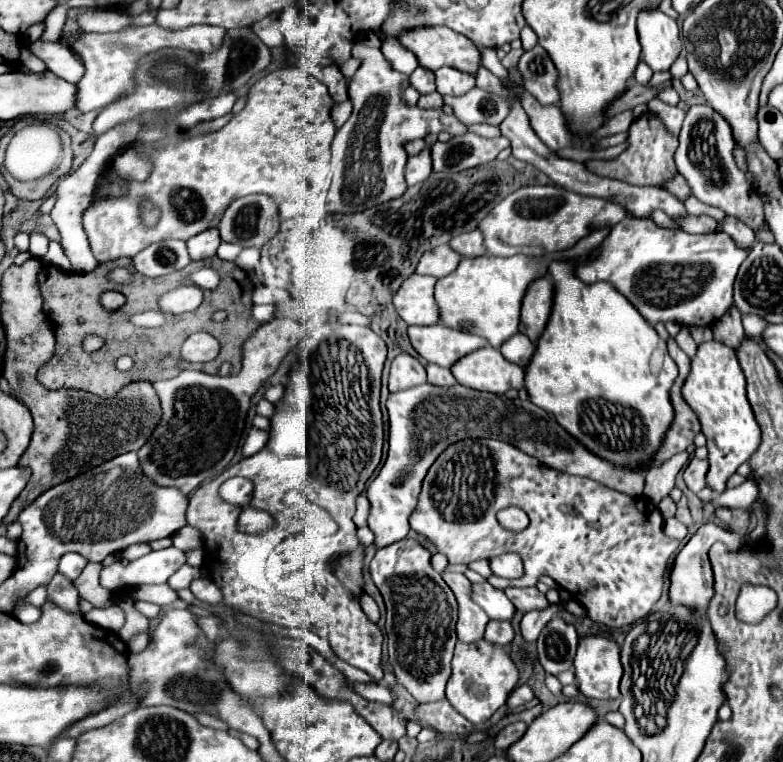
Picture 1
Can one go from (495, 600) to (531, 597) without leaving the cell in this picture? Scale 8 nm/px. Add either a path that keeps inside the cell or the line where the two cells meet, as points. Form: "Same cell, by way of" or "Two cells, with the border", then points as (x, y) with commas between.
Two cells, with the border (504, 590), (504, 592), (507, 594), (507, 597), (511, 600), (511, 603), (513, 603), (513, 605), (515, 606), (516, 610)

